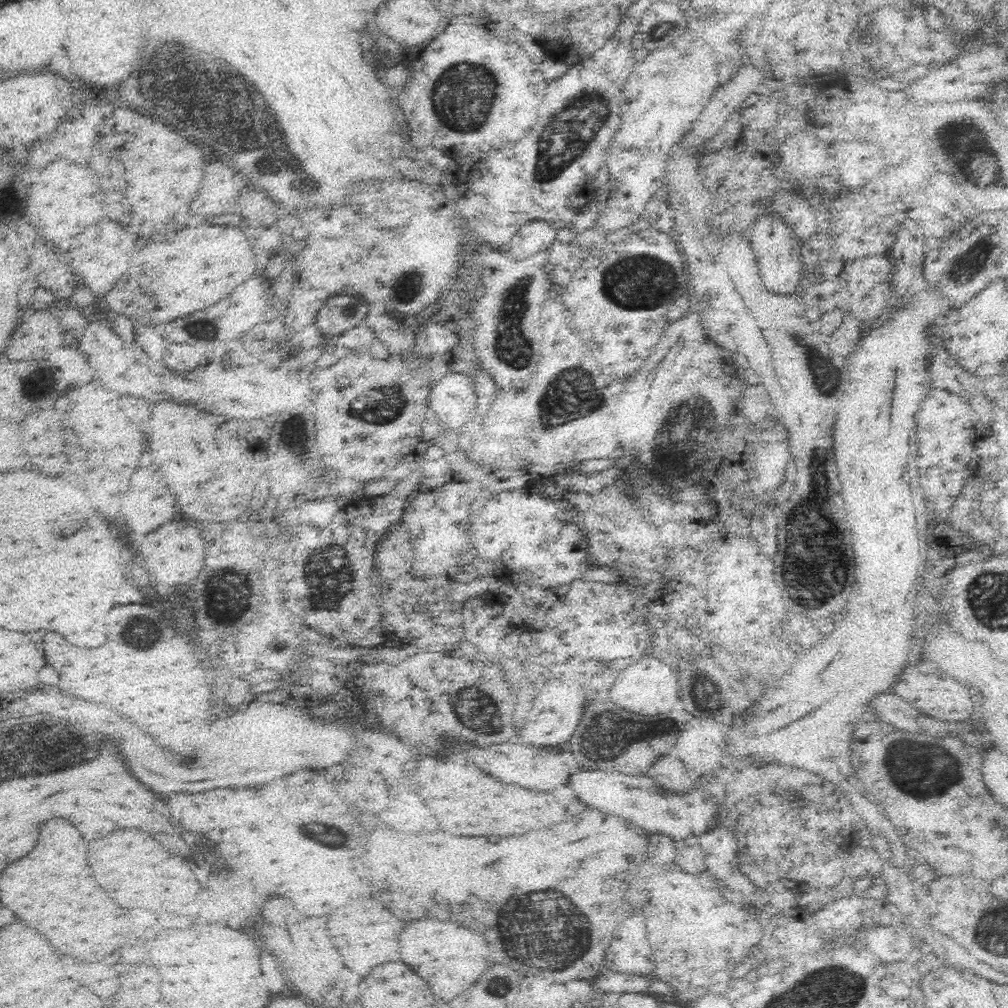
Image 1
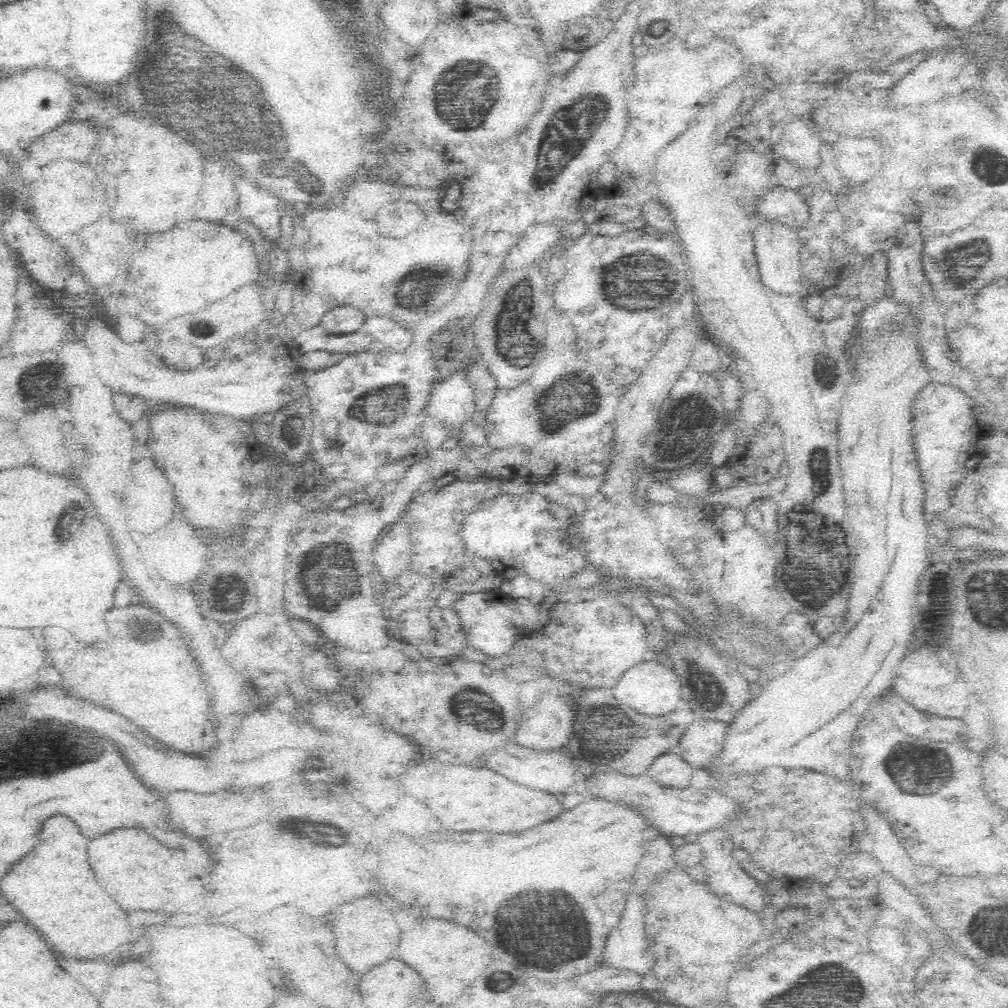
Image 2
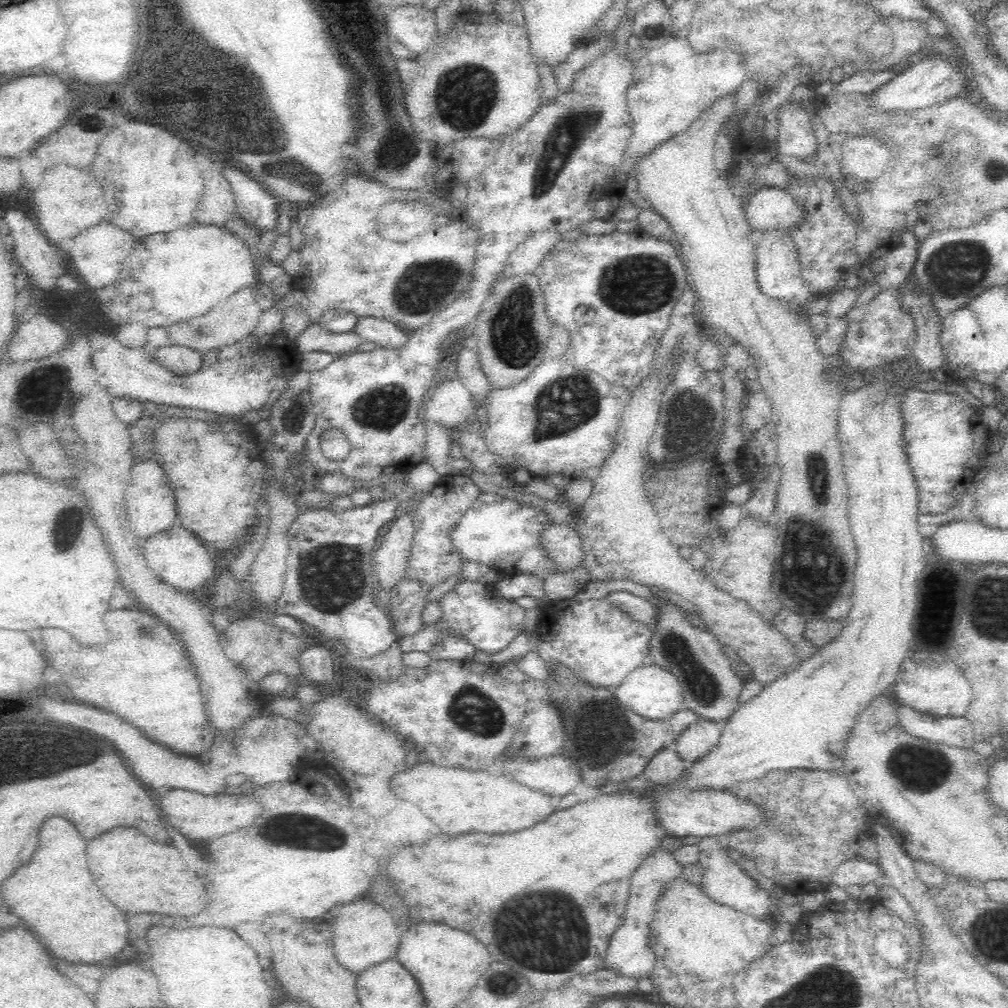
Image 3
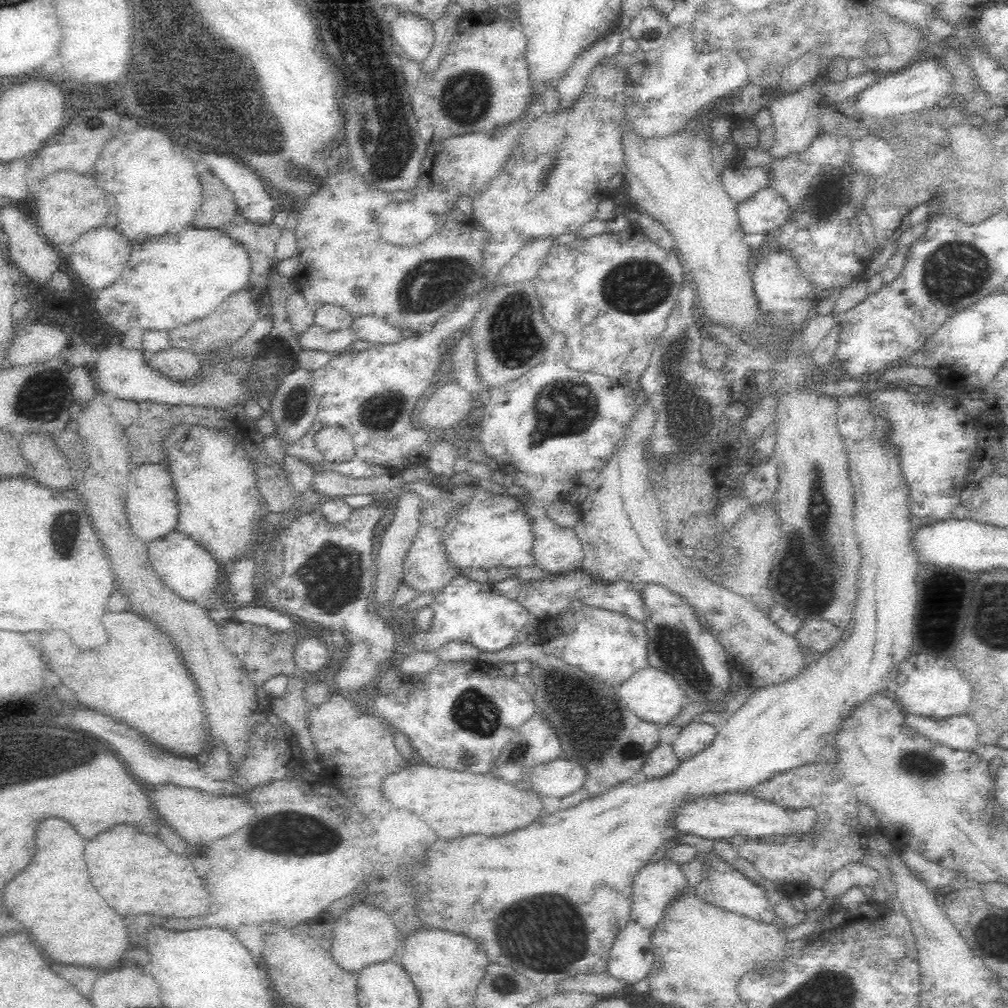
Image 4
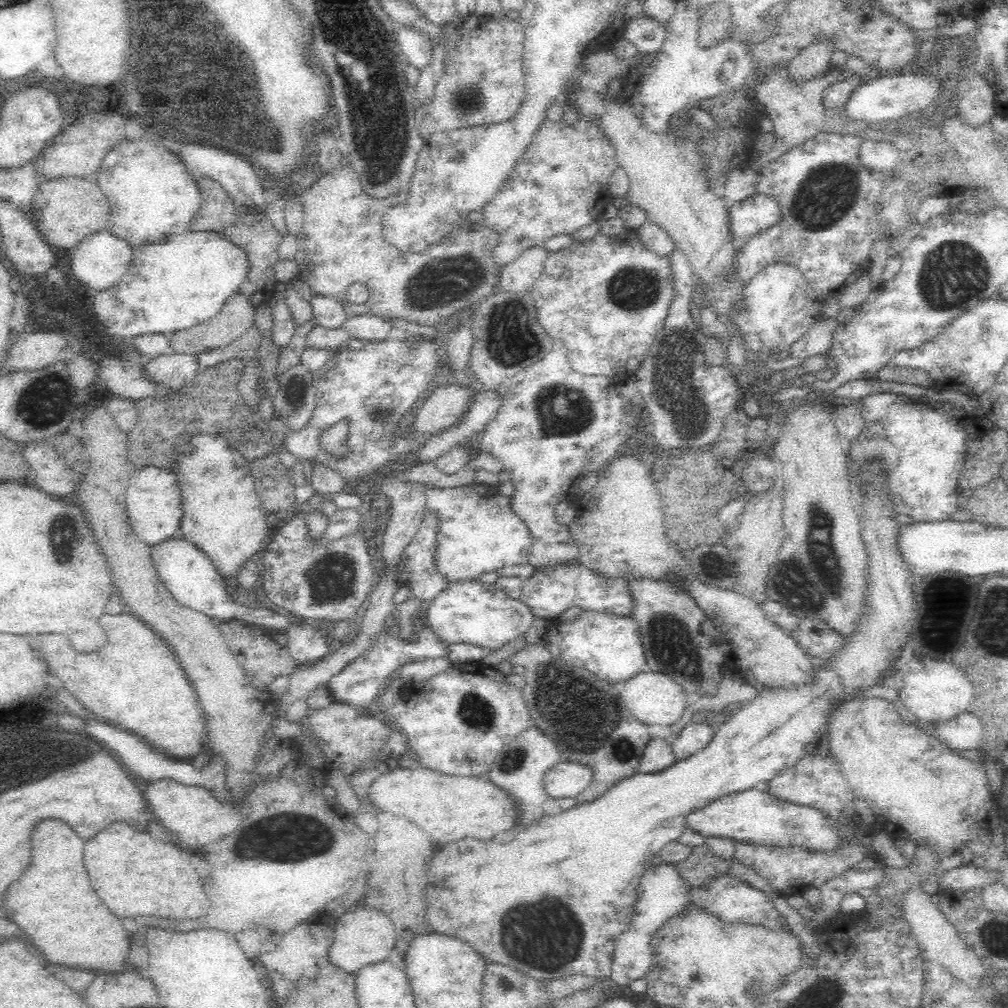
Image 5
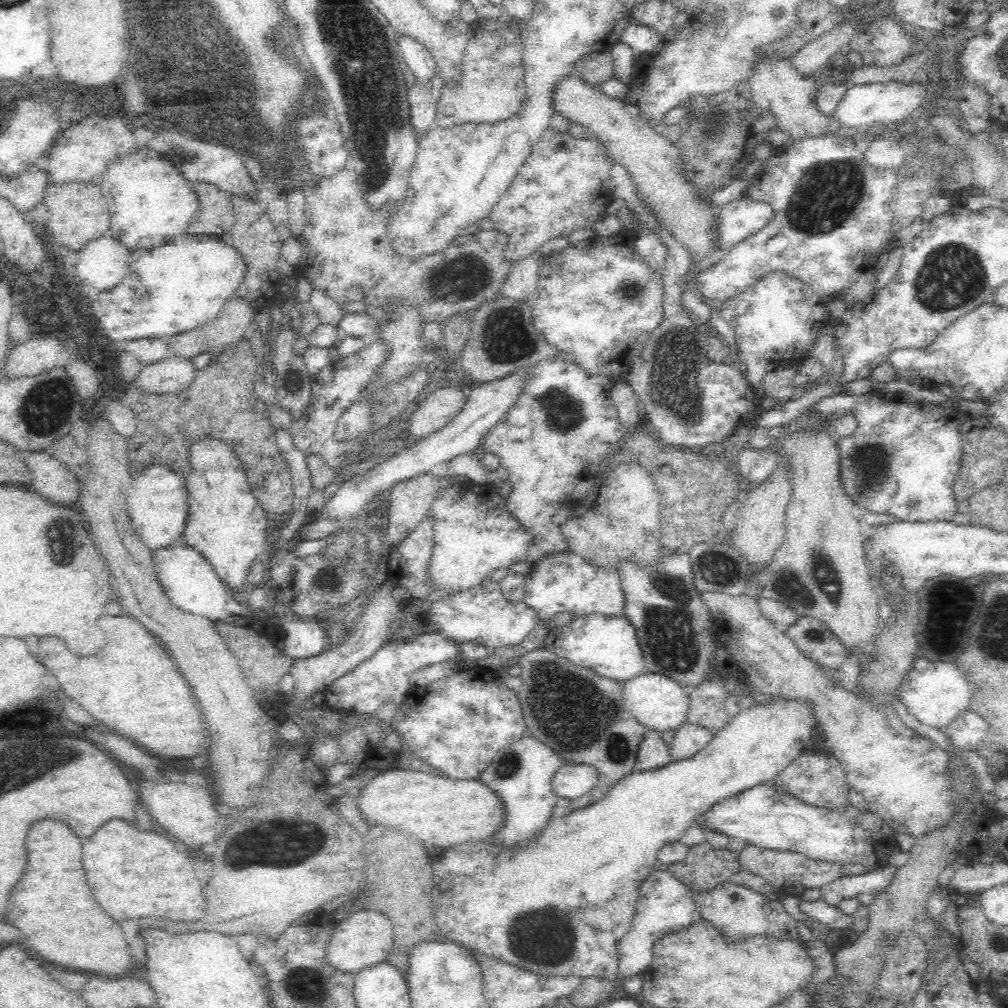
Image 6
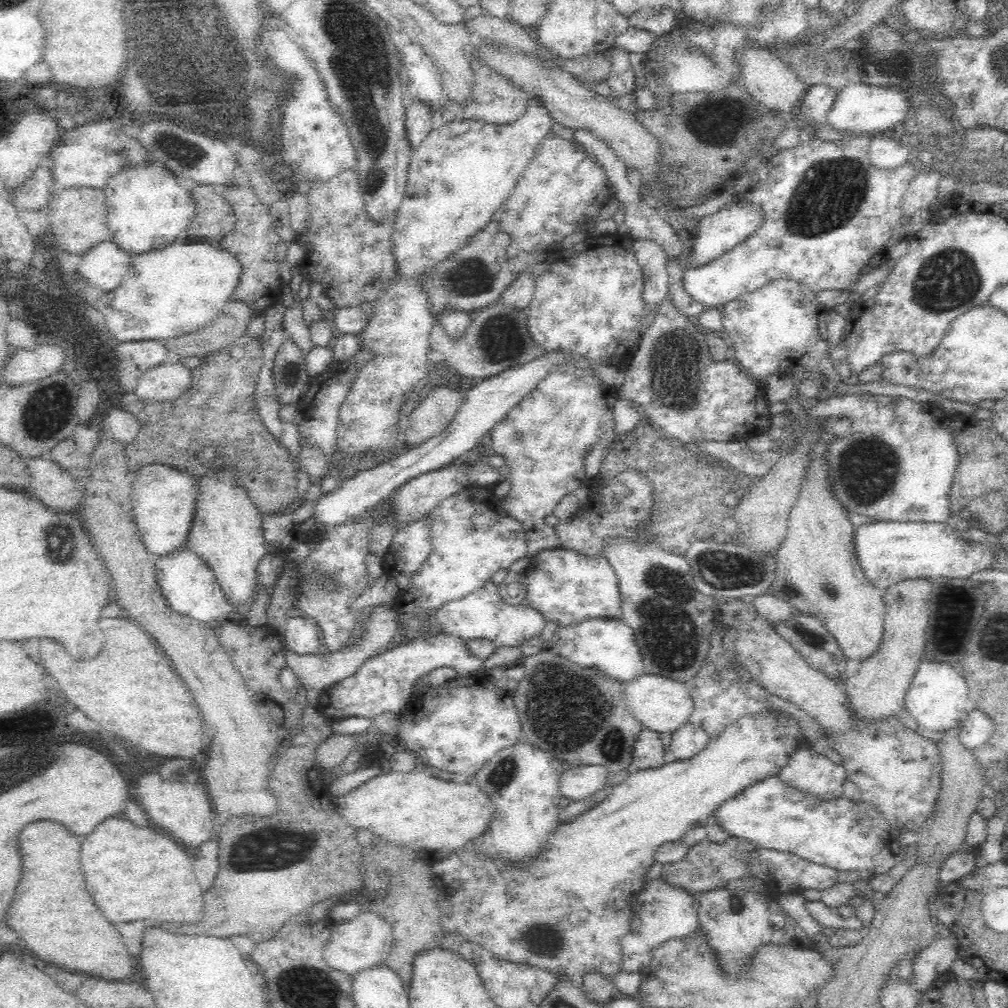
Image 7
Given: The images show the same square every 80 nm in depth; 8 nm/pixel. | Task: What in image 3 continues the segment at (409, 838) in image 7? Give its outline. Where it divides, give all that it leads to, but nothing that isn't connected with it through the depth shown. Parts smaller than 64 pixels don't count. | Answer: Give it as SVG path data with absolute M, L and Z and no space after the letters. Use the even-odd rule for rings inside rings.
M424 764L424 780L420 774L404 771L394 775L394 790L414 800L428 816L432 816L442 832L446 834L468 834L468 832L488 832L504 834L530 828L554 814L564 802L545 792L516 784L506 776L494 776L488 770L464 770L464 768L442 768L436 764Z

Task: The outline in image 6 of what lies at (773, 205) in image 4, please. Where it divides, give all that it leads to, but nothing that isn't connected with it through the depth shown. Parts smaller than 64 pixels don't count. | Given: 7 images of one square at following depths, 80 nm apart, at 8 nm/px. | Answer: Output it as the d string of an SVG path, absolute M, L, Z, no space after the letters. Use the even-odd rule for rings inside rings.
M748 196L726 204L720 213L717 236L721 246L733 246L772 222L776 211L766 200Z

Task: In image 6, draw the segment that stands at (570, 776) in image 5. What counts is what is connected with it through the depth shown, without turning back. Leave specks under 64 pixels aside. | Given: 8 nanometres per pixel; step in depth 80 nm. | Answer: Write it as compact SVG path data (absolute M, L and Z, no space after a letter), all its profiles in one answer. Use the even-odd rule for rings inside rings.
M564 762L550 778L550 790L554 795L574 800L588 792L598 782L596 769L588 764Z

